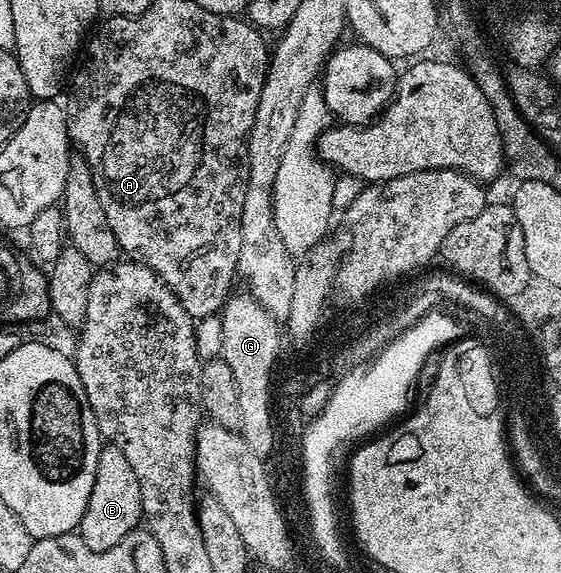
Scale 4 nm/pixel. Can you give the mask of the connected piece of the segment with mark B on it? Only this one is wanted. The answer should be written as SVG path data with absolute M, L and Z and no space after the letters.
M105 444L98 455L98 471L94 471L94 487L90 491L88 506L78 526L80 536L84 538L86 547L101 553L122 543L126 535L136 532L143 517L142 491L134 467L130 467L126 455L122 455L116 445Z

